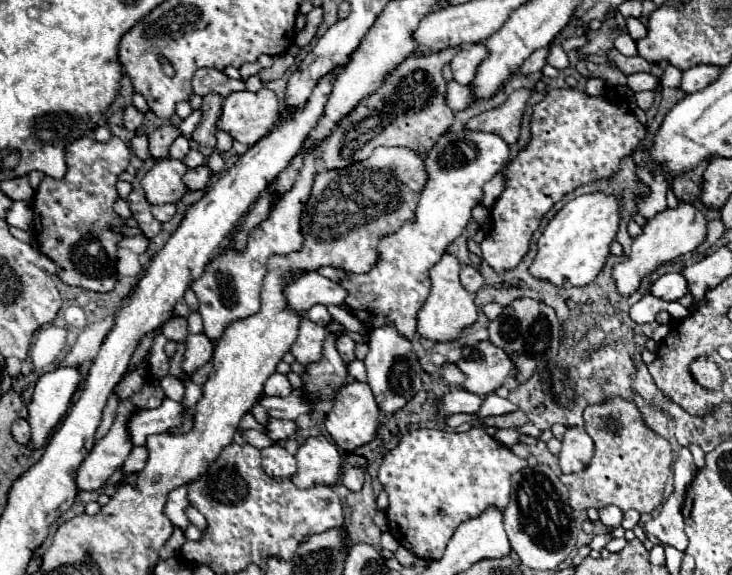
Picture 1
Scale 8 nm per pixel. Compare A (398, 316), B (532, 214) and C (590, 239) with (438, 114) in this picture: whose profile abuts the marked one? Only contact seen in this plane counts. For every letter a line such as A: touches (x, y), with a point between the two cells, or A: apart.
A: touches (435, 142)
B: apart
C: apart

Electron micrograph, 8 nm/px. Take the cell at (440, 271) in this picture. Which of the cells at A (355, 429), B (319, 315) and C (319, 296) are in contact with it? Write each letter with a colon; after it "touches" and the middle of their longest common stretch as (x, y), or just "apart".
A: apart
B: apart
C: apart

